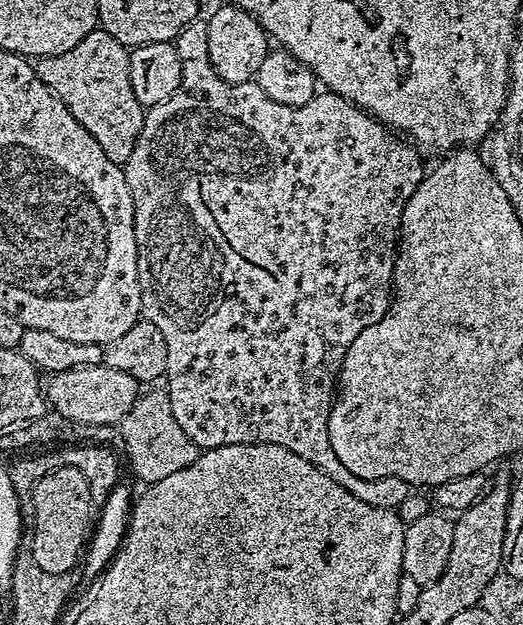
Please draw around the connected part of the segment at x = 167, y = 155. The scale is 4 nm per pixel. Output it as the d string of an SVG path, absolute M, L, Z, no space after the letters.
M198 18L178 34L175 43L179 50L179 62L183 66L179 90L175 90L167 102L159 102L159 106L146 111L145 125L135 142L135 150L131 150L131 158L123 165L133 199L141 316L155 322L167 341L167 370L163 380L169 383L167 395L171 412L175 414L183 434L187 434L187 438L191 438L199 450L238 446L286 448L307 458L307 462L355 494L355 498L367 502L367 506L395 510L403 498L411 494L411 485L398 476L359 478L351 474L351 470L347 470L347 466L335 458L335 450L331 450L329 410L339 388L343 358L351 342L355 342L355 338L359 338L367 326L375 326L375 322L379 322L389 309L393 295L393 261L397 254L403 210L411 194L415 194L419 182L426 176L427 164L421 161L420 154L416 152L418 149L408 139L358 108L353 101L336 96L334 92L321 90L311 98L311 102L303 106L283 106L283 102L267 98L267 94L263 94L263 90L253 80L232 84L219 78L207 54L208 33L208 23Z

